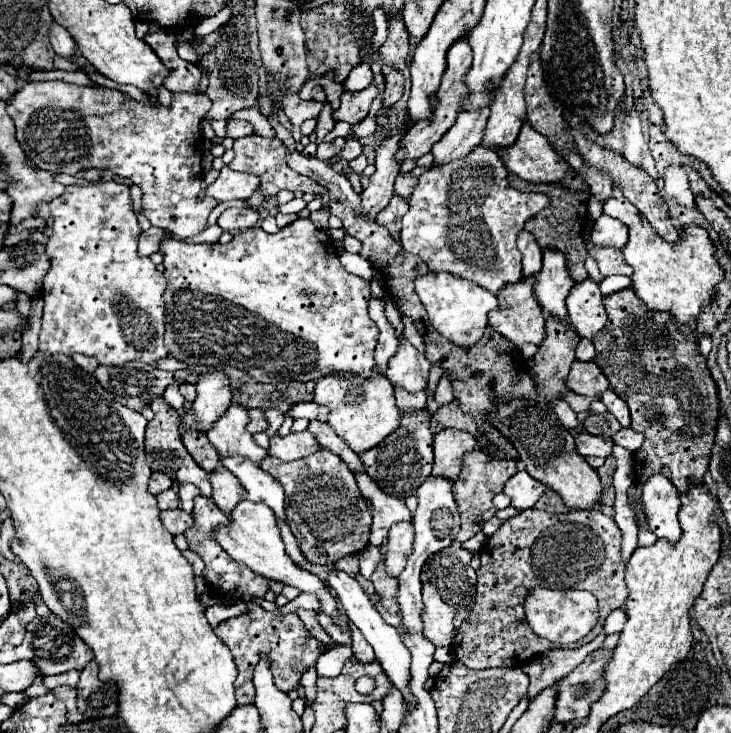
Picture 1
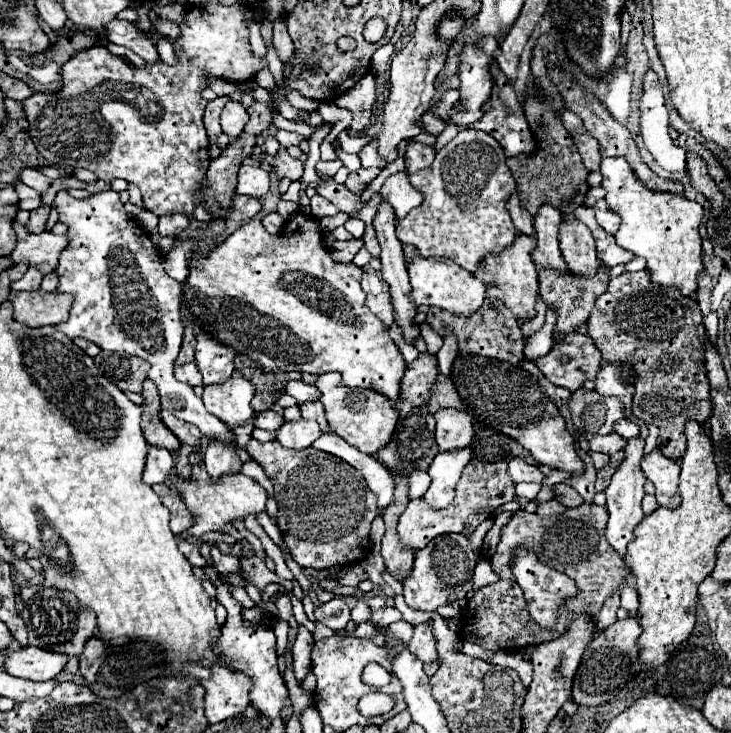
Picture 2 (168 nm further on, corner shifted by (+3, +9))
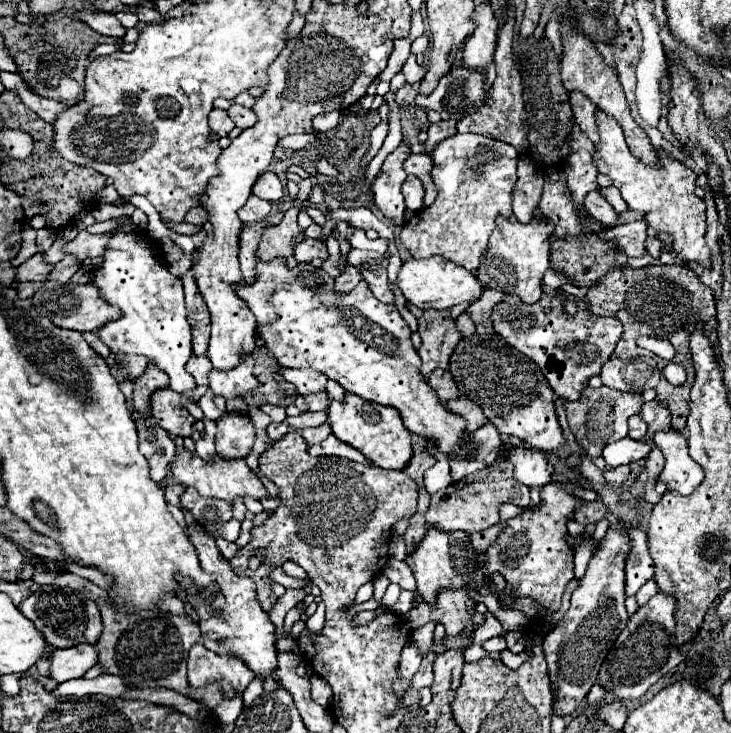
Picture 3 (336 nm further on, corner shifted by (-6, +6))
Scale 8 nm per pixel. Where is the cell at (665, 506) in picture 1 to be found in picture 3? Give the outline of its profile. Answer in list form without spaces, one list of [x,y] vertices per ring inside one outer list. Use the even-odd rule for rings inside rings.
[[[677,429],[657,431],[653,437],[655,445],[665,455],[665,467],[659,473],[659,479],[667,483],[667,489],[677,491],[681,495],[693,493],[697,485],[703,481],[701,465],[695,463],[687,449],[687,439]]]

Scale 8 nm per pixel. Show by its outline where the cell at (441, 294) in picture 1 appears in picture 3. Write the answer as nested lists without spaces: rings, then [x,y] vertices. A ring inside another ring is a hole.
[[[431,257],[431,259],[409,259],[401,265],[397,275],[397,287],[403,291],[405,299],[417,305],[419,309],[449,309],[459,303],[475,301],[481,297],[483,287],[477,281],[477,277],[463,269],[457,263],[451,263],[443,257]]]

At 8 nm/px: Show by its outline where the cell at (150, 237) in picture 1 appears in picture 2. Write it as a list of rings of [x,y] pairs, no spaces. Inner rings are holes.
[[[166,214],[166,216],[160,216],[158,234],[160,236],[178,236],[186,226],[188,226],[188,220],[182,218],[180,214]]]

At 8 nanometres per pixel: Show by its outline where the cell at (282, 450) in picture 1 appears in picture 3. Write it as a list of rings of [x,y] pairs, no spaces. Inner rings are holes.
[[[323,423],[323,425],[319,425],[319,427],[309,427],[309,429],[305,429],[305,441],[307,441],[307,445],[321,443],[321,441],[325,441],[329,435],[331,435],[329,423]]]

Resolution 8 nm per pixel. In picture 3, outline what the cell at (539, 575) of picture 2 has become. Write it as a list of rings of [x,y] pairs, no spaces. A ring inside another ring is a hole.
[[[551,481],[549,485],[541,487],[541,503],[535,509],[525,509],[517,517],[509,519],[497,541],[485,551],[489,569],[487,581],[491,585],[491,593],[497,591],[493,583],[495,573],[501,573],[507,581],[505,589],[501,593],[495,593],[499,603],[501,597],[505,601],[531,597],[545,609],[561,607],[565,585],[573,579],[573,549],[565,541],[567,521],[573,519],[581,503],[583,501],[571,489],[565,489],[559,481]]]

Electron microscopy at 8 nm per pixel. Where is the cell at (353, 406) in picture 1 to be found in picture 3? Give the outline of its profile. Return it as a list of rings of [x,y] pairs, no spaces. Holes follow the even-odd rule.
[[[349,395],[345,403],[331,401],[329,405],[329,425],[333,429],[333,435],[341,439],[343,443],[355,447],[363,453],[363,457],[381,469],[393,469],[403,471],[409,465],[409,459],[413,455],[411,449],[411,433],[403,427],[401,415],[393,407],[383,407],[377,403],[369,403],[357,395]]]

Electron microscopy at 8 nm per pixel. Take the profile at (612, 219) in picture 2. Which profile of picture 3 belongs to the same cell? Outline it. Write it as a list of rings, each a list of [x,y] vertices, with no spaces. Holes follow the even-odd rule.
[[[599,191],[587,193],[585,199],[583,199],[583,203],[585,203],[585,209],[587,209],[597,221],[601,221],[603,225],[607,225],[607,227],[617,225],[617,221],[619,221],[619,219],[617,219],[617,211],[607,203],[605,197],[599,195]]]

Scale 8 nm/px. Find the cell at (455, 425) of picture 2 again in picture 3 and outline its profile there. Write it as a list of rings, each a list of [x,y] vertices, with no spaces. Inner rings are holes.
[[[459,395],[457,399],[447,401],[447,409],[467,419],[467,433],[477,431],[481,425],[485,425],[485,423],[489,421],[489,419],[483,415],[483,409],[481,409],[477,403],[473,403],[471,399],[467,399],[465,395]]]

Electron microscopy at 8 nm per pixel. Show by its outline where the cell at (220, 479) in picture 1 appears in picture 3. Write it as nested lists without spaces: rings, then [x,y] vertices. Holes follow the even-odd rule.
[[[225,411],[217,421],[215,447],[217,453],[225,459],[247,457],[255,443],[255,427],[249,415],[237,411]]]

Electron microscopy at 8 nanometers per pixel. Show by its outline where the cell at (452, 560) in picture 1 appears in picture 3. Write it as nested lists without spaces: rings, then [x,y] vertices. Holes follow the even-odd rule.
[[[431,525],[423,541],[413,549],[411,555],[405,557],[405,563],[411,567],[417,579],[417,591],[429,605],[437,601],[437,591],[441,589],[469,589],[471,597],[479,597],[479,593],[475,593],[477,561],[475,561],[473,547],[469,545],[469,537],[463,531],[443,533],[441,529]]]

